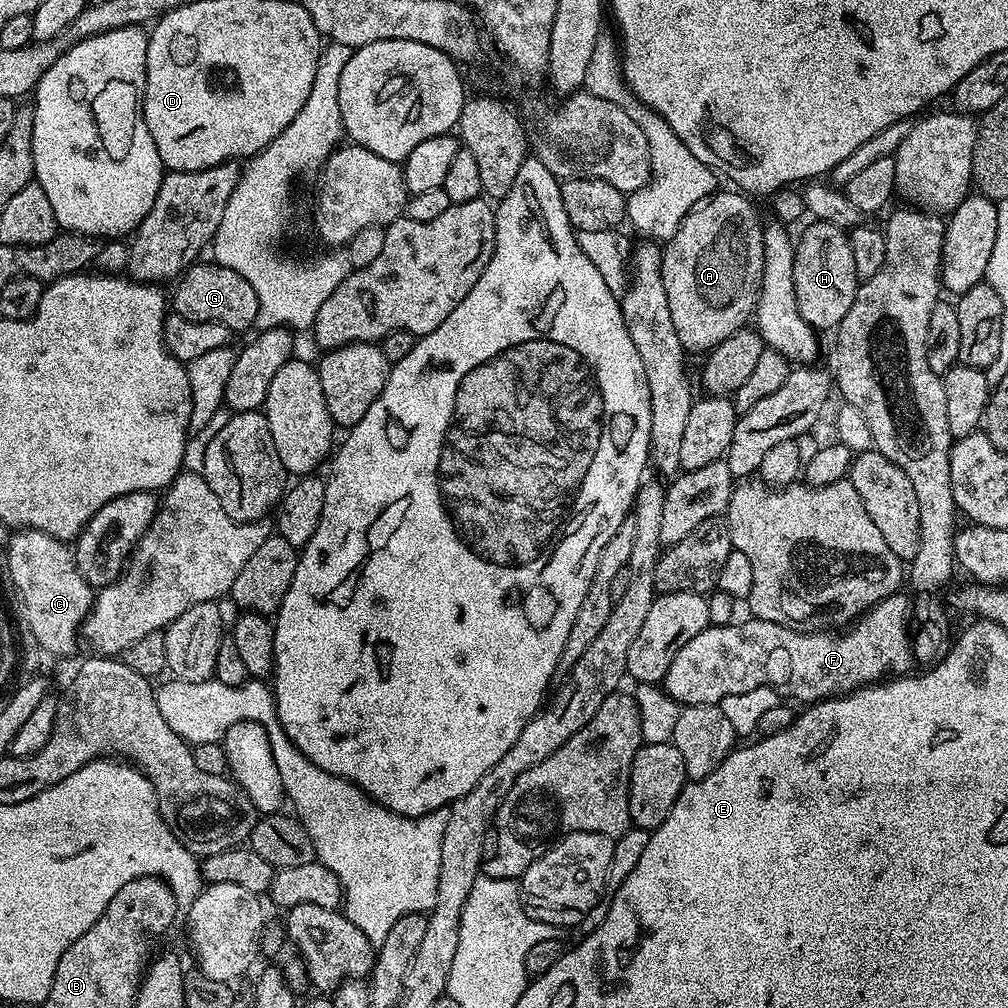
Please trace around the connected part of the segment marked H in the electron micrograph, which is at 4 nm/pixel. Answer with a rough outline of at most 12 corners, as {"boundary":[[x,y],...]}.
{"boundary":[[848,232],[798,236],[794,292],[817,330],[839,328],[858,287]]}

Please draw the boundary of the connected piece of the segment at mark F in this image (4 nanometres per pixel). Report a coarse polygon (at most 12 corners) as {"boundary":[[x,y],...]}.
{"boundary":[[908,600],[843,630],[703,628],[662,688],[680,706],[775,688],[807,706],[913,671]]}

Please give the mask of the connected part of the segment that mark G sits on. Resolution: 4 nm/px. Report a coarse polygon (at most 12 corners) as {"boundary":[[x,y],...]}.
{"boundary":[[215,262],[185,267],[175,315],[244,332],[260,320],[254,286]]}

